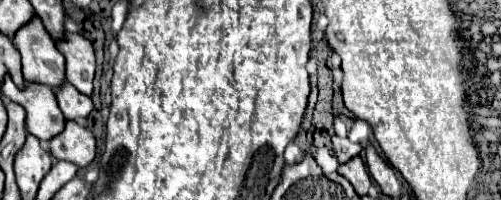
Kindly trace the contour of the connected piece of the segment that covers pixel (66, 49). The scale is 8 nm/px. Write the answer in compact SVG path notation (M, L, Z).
M66 33L66 41L56 43L56 47L66 57L66 79L72 83L82 95L92 95L92 81L94 81L94 49L92 43L76 33Z

